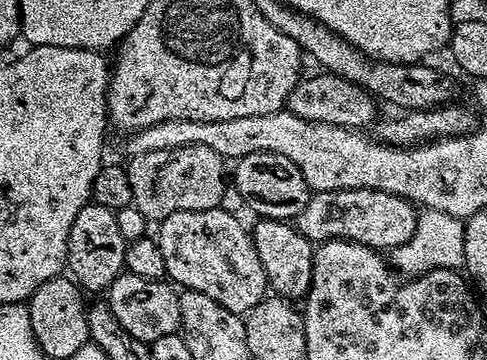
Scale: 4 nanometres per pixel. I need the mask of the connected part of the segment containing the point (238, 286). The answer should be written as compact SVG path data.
M220 208L172 212L156 228L155 237L163 252L170 283L201 292L240 316L254 310L267 297L269 281L259 261L259 252L255 252L252 233L244 231L227 212Z

